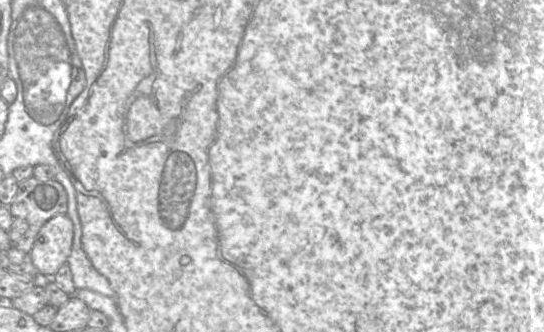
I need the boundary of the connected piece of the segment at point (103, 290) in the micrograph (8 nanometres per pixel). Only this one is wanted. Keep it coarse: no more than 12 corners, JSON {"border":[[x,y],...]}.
{"border":[[68,199],[74,219],[73,244],[67,263],[75,288],[116,300],[108,279],[83,249],[77,199]]}

